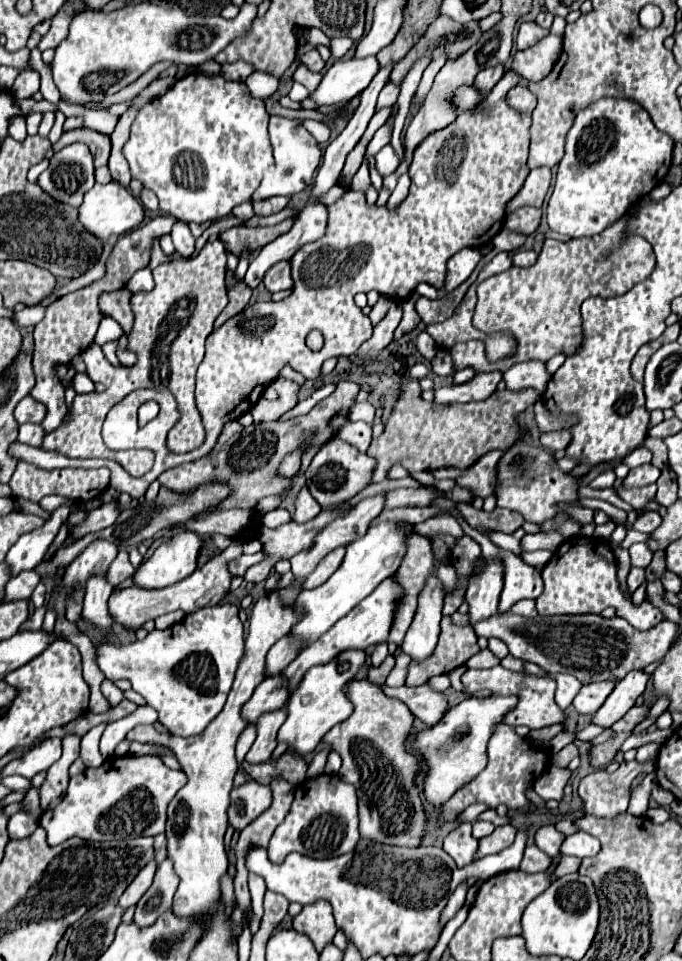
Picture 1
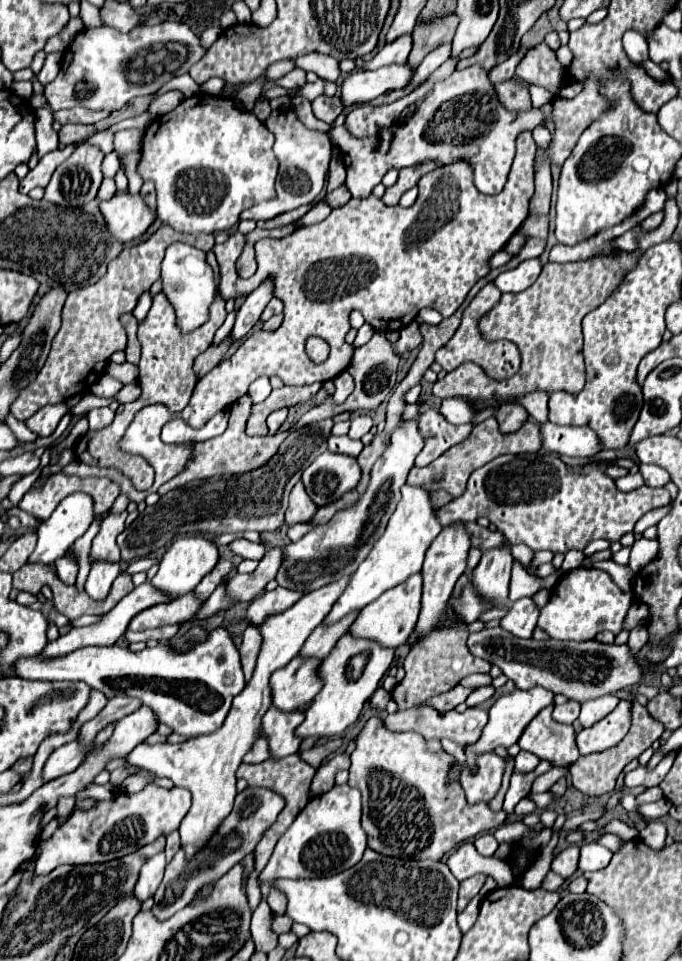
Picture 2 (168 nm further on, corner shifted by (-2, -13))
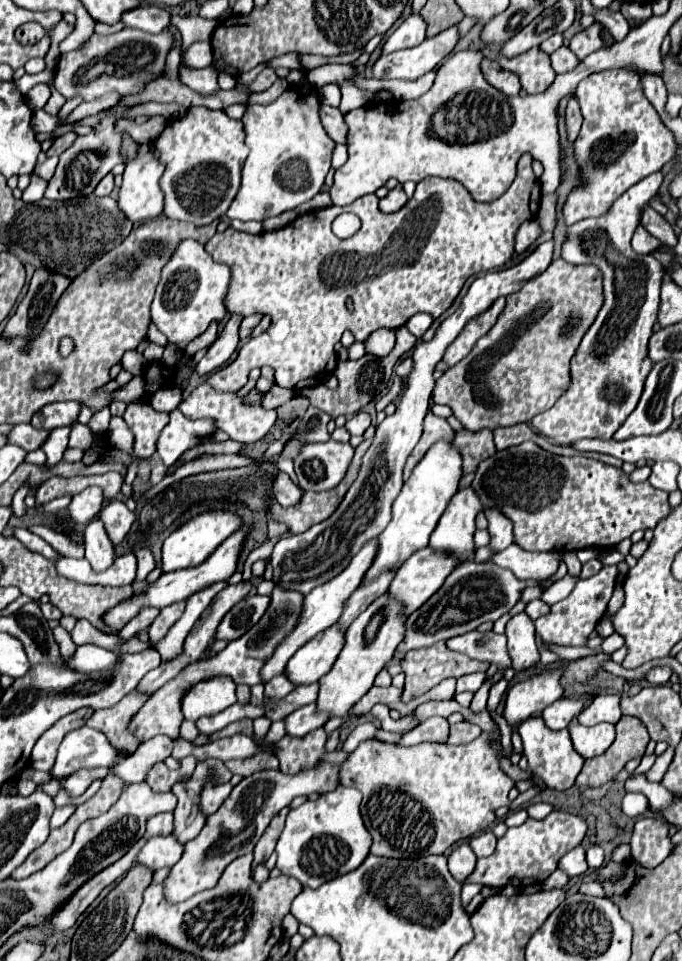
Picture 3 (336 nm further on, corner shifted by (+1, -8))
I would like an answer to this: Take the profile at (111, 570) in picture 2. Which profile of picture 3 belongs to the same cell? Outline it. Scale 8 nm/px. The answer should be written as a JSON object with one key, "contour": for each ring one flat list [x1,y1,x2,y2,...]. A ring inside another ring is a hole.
{"contour":[[91,520,83,532,85,540,85,560,91,564,93,572,105,572,115,560,115,548,105,534,101,520]]}

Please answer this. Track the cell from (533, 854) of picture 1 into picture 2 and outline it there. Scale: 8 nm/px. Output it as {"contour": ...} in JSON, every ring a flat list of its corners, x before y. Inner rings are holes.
{"contour":[[548,871,548,875,546,875,546,879,544,879,544,883,542,883,542,889,546,889,546,891,558,891,558,887,564,883,564,879,560,877,560,875,556,875,554,871]]}

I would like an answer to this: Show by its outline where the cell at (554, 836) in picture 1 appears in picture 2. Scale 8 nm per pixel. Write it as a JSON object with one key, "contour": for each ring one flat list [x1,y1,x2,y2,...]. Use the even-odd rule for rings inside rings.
{"contour":[[572,845,568,849,564,849,562,853,558,853,552,861,552,871,562,875,564,879,572,877,578,869,578,857,580,857,580,847,578,845]]}

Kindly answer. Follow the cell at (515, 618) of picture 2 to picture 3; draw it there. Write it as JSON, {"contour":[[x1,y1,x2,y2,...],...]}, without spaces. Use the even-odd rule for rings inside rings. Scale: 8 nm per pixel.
{"contour":[[525,612,515,614,507,622,505,634,507,634,509,654,513,658,513,668,515,670,533,668,539,662,539,650,537,650,537,644,535,644,533,620]]}

